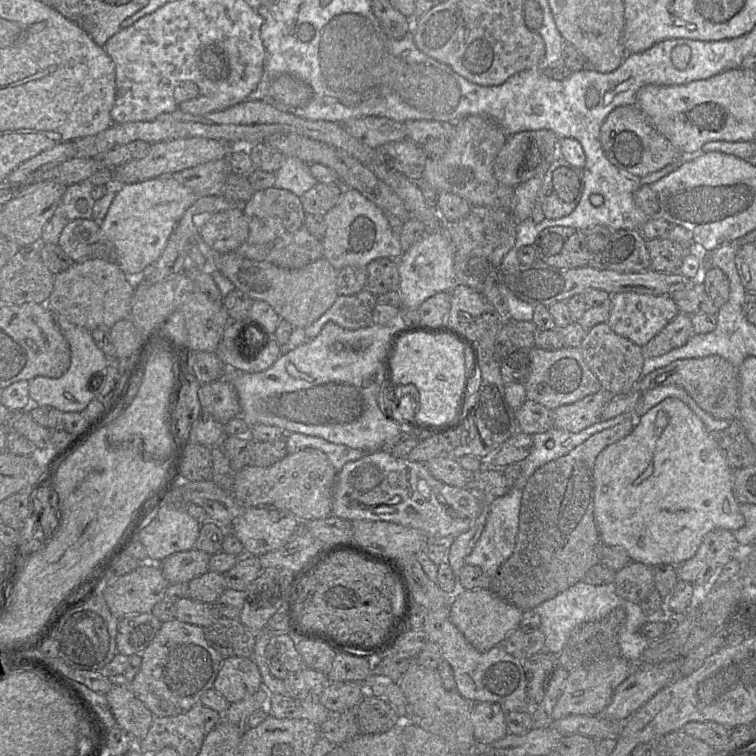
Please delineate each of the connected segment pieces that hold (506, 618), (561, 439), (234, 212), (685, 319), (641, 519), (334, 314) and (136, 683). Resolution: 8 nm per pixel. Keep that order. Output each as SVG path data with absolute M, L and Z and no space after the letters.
M458 589L450 597L450 621L478 651L486 652L499 645L513 630L520 626L523 611L495 595L490 589Z
M620 414L608 420L600 420L579 433L572 433L552 427L544 433L531 435L533 441L532 450L520 462L522 472L514 481L514 487L523 489L527 480L538 468L568 454L593 434L621 423L629 415L633 414Z
M239 206L210 215L200 231L200 238L217 253L235 252L248 235L248 221Z
M678 313L654 338L642 346L644 359L662 356L681 347L694 335L690 315Z
M669 397L652 407L644 415L636 418L636 423L629 435L604 448L596 457L593 469L595 481L594 517L602 544L623 547L631 561L640 562L650 567L659 564L680 565L697 552L704 536L713 529L734 531L744 526L745 518L740 511L740 504L733 493L734 470L728 464L720 449L716 435L709 432L700 418L681 400Z
M367 289L354 295L338 295L333 305L320 318L304 328L307 340L314 339L327 322L334 322L349 330L372 325L372 312L376 304L376 296Z
M176 618L162 622L160 629L141 653L139 671L129 684L154 717L177 716L199 703L201 695L213 688L224 657L205 638L204 628Z

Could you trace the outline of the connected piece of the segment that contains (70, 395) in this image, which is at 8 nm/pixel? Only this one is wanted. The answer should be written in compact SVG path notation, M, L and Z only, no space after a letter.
M56 319L56 323L70 347L70 367L58 379L39 376L29 381L30 403L52 406L62 412L80 413L96 399L94 389L100 386L106 377L106 368L110 362L103 351L96 346L90 331L64 319Z

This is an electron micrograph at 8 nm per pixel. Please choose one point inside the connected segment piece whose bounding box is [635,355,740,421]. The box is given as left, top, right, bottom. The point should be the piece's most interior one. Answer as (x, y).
(712, 382)

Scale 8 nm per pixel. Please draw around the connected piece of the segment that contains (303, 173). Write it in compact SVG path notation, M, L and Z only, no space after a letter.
M285 156L276 172L274 187L285 189L298 197L317 184L310 171L310 164L296 157Z

